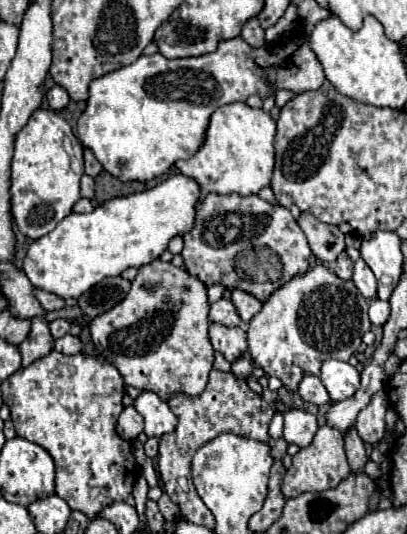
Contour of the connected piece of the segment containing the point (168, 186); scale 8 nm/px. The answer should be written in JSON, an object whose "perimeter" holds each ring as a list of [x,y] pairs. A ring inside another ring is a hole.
{"perimeter":[[[177,174],[169,180],[157,184],[151,190],[131,194],[125,198],[113,198],[101,206],[97,206],[89,214],[69,214],[63,218],[51,234],[45,234],[43,238],[35,240],[23,258],[23,272],[31,280],[31,284],[39,290],[57,294],[61,298],[79,298],[83,292],[87,292],[95,282],[101,282],[107,276],[119,276],[129,266],[141,268],[147,262],[159,258],[163,250],[167,250],[167,244],[173,236],[183,236],[187,230],[191,230],[195,220],[195,204],[201,198],[201,188],[195,180]]]}

